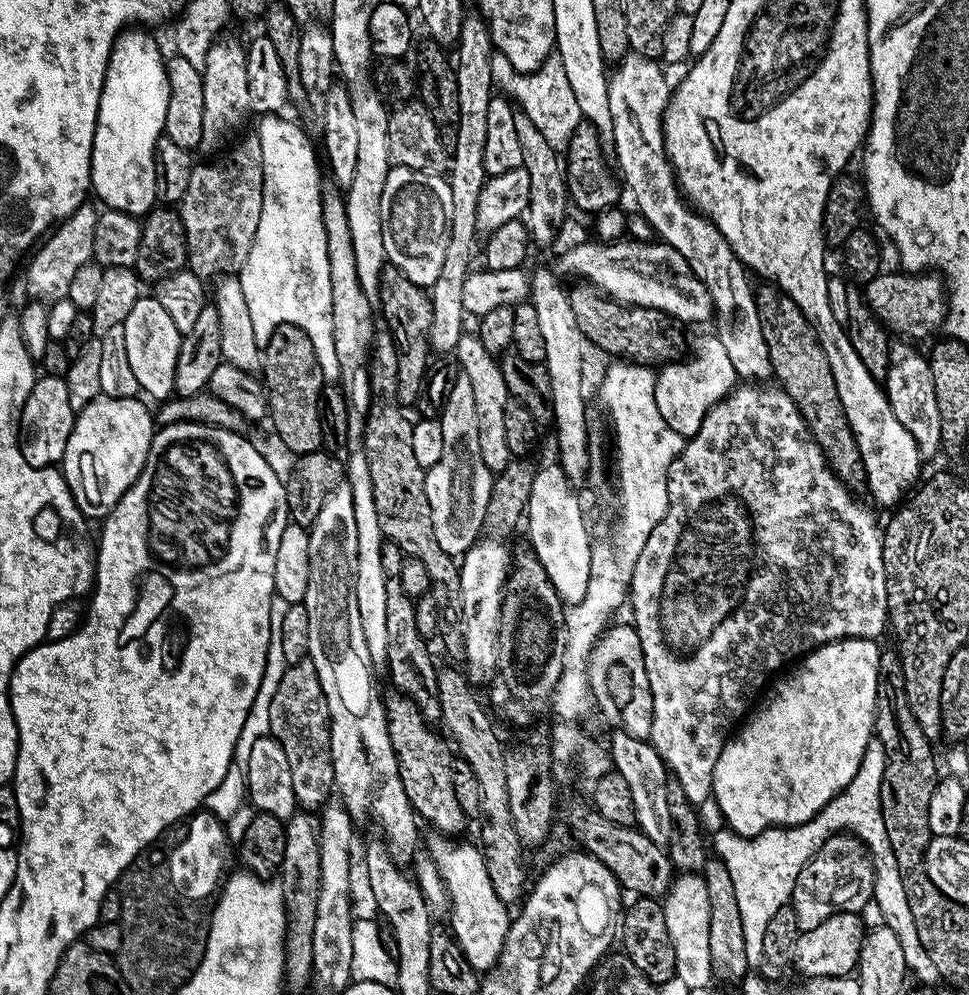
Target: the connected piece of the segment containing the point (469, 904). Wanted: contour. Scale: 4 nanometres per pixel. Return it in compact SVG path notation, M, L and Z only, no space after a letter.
M432 834L427 855L436 863L448 891L448 904L452 908L450 931L460 947L460 954L469 967L484 974L497 963L503 948L510 923L510 908L494 892L481 849L475 843L455 844L452 840L455 839L444 834Z

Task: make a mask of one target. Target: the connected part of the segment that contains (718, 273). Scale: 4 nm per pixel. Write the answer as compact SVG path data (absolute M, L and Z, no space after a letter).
M629 54L615 65L616 72L614 68L608 77L610 114L612 115L610 144L611 147L616 147L615 167L622 177L623 187L627 191L629 188L633 198L636 199L635 211L643 216L645 222L651 226L653 233L663 243L678 250L678 254L682 254L682 258L686 258L686 262L692 267L694 274L706 286L706 290L712 298L714 325L716 324L715 335L722 342L722 346L726 346L726 354L730 357L730 362L734 362L737 377L744 382L767 381L772 376L772 362L770 350L766 346L766 338L762 334L762 322L758 318L754 284L748 281L749 269L745 268L743 262L737 258L730 242L726 242L726 238L722 238L720 231L685 200L680 185L676 182L676 174L672 171L672 163L668 161L664 145L664 111L668 109L670 84L668 88L668 80L656 63L655 59L647 56Z

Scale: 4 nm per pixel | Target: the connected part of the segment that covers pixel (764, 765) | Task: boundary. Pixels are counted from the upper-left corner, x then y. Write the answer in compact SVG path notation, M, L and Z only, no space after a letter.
M854 638L835 640L813 648L792 666L797 668L789 667L779 677L781 680L767 689L768 697L766 692L759 701L760 709L758 704L755 711L739 725L740 733L738 728L724 745L722 754L718 754L718 762L714 766L711 799L714 804L716 800L716 808L724 815L728 823L725 825L731 831L739 836L757 836L768 828L810 822L810 818L819 814L822 806L834 799L848 785L850 778L858 774L858 766L866 754L866 746L874 738L876 726L876 695L882 651L881 645L878 645L876 640Z

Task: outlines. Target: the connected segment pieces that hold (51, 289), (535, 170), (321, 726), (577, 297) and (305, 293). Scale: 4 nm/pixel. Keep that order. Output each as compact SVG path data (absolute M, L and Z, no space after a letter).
M84 203L81 208L74 210L74 214L55 225L51 235L31 253L32 261L29 262L28 273L24 276L25 282L28 283L28 292L32 295L29 297L43 298L48 302L67 297L74 273L82 266L93 263L94 226L97 215L97 209L92 209L91 203Z
M516 110L514 114L514 127L518 134L518 143L522 149L522 167L526 174L530 174L530 198L528 199L528 210L526 223L533 245L551 245L560 228L569 215L570 201L568 198L568 186L564 181L564 166L561 153L546 138L542 138L538 126L530 122L525 112Z
M302 659L287 665L282 680L270 702L270 734L286 750L290 762L290 778L294 781L294 798L304 810L319 810L334 792L334 766L330 750L330 726L326 698L318 682L314 662Z
M587 282L573 284L576 285L567 289L570 310L574 310L578 330L582 330L585 341L591 347L593 344L594 347L609 352L612 358L623 358L633 364L649 366L671 364L681 355L680 347L684 344L684 336L664 313L653 308L625 306L617 300L610 300Z
M264 114L259 117L260 145L262 146L262 210L258 218L258 230L250 246L247 262L238 273L242 294L246 294L246 306L250 306L250 318L254 325L254 338L261 346L270 342L274 330L280 324L297 324L310 338L320 356L325 373L339 373L338 358L334 354L332 333L332 291L330 290L330 258L326 250L326 230L322 226L322 202L320 201L320 164L308 136L292 120L283 120L280 114Z

